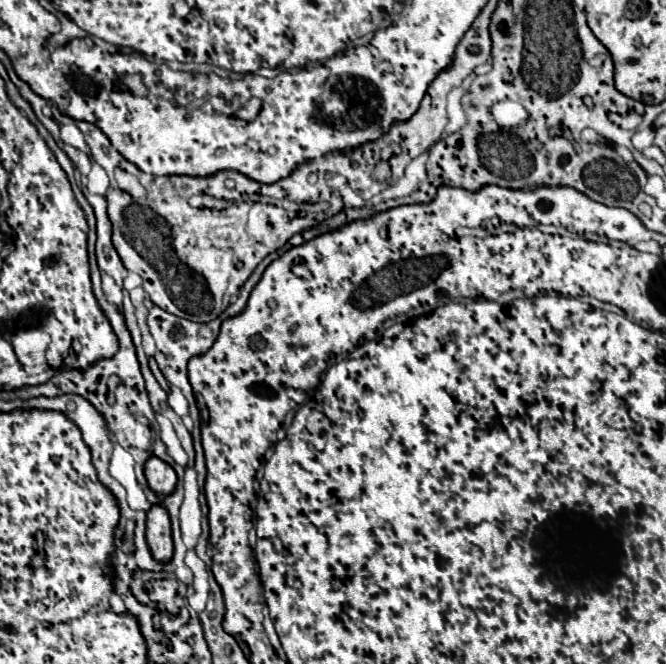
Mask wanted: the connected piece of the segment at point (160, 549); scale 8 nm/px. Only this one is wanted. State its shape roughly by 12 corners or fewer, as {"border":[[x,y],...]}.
{"border":[[160,505],[148,511],[148,547],[158,561],[172,557],[172,525]]}

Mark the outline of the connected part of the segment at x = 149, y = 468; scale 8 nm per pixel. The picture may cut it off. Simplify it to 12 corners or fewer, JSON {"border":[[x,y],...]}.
{"border":[[160,457],[146,461],[150,489],[168,495],[176,487],[176,471]]}

